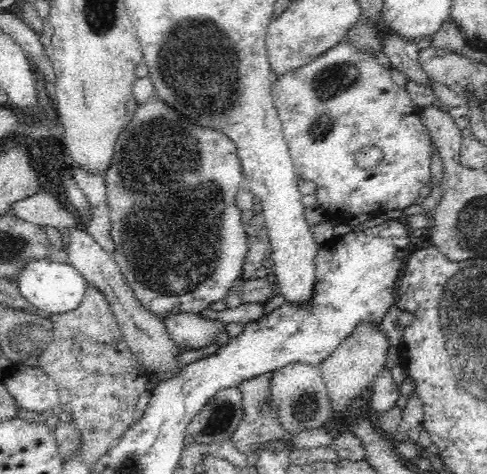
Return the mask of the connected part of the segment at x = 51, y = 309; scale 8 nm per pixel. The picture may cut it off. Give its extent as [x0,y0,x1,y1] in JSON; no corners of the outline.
[16,258,89,315]

